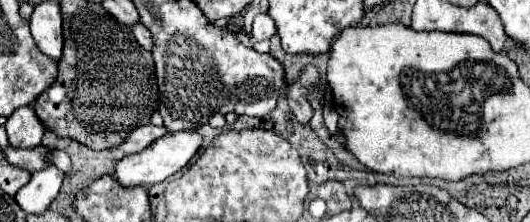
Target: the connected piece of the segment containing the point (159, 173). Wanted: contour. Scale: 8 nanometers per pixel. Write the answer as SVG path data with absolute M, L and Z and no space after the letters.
M177 132L177 134L169 134L169 136L163 136L159 140L155 140L149 148L137 152L137 154L131 154L131 156L123 156L117 160L115 164L115 174L113 178L125 186L125 188L133 188L133 186L155 186L163 180L167 180L169 176L173 176L175 172L179 172L193 156L195 152L201 148L201 136L197 132Z

